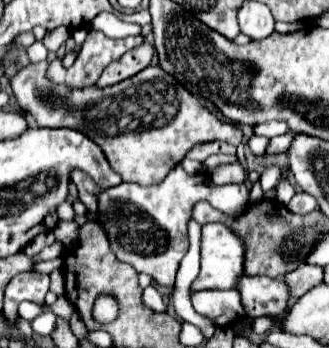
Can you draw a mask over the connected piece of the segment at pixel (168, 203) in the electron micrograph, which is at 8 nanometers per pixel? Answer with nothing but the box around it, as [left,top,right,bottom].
[99,166,249,286]

